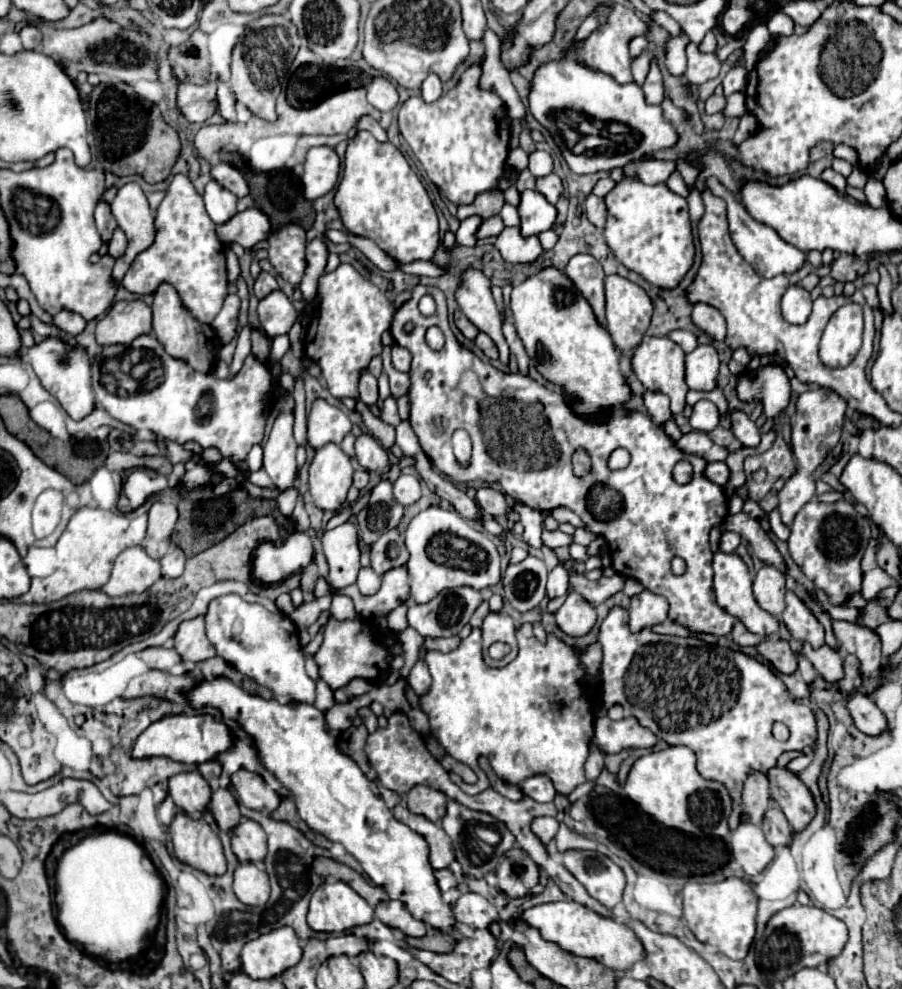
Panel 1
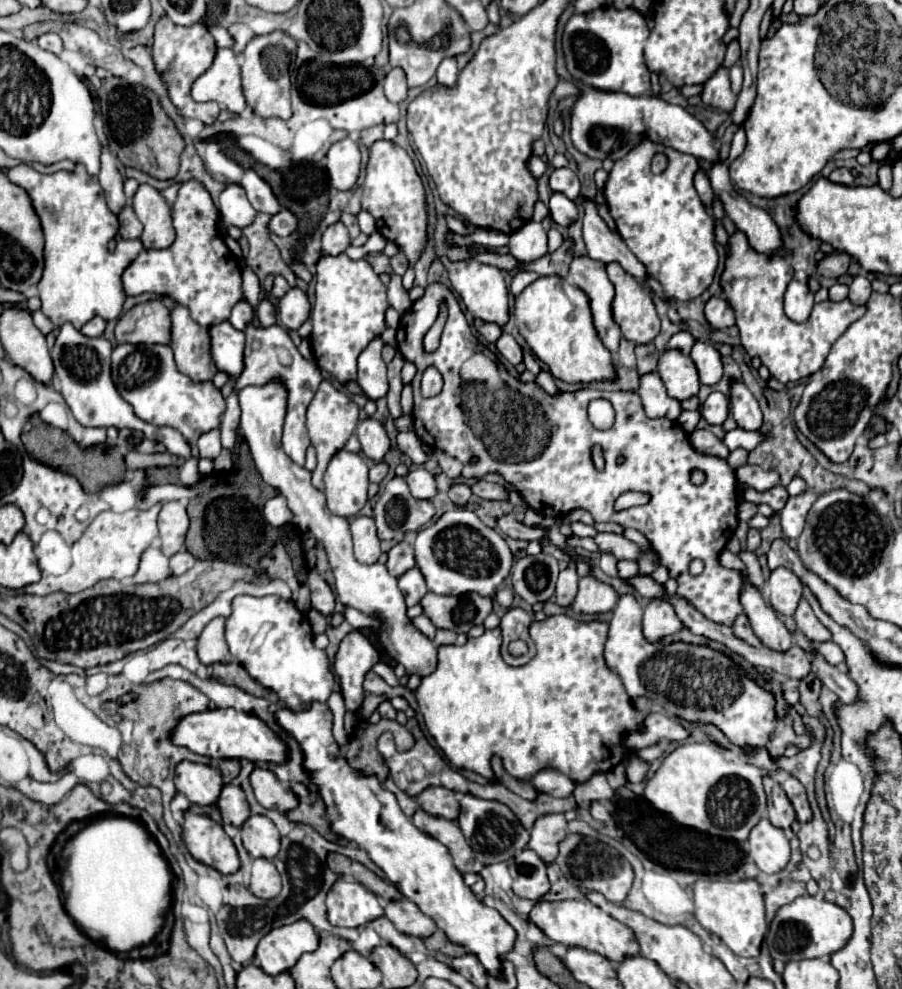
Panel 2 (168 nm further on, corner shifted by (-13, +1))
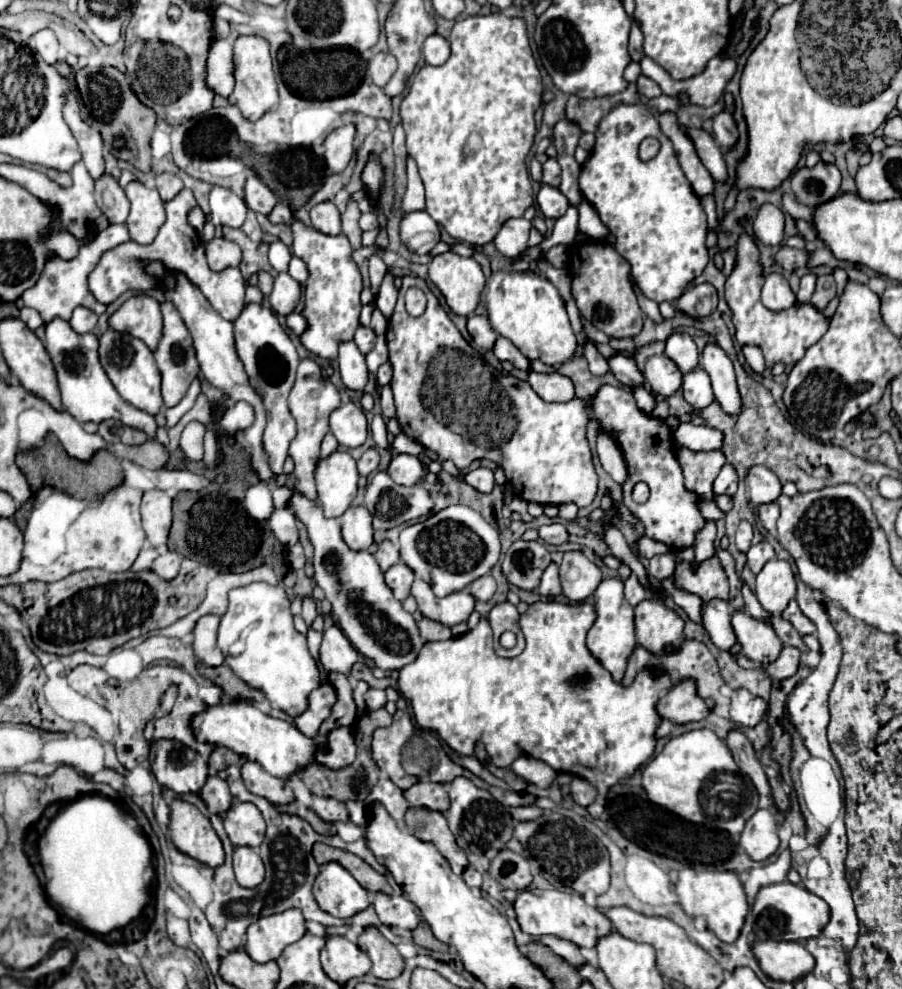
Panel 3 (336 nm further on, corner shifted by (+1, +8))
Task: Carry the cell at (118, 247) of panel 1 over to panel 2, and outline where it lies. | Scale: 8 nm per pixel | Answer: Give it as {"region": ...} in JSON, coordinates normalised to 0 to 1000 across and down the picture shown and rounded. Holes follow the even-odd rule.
{"region":[[[143,207],[132,215],[132,225],[134,225],[132,236],[134,236],[136,242],[154,242],[156,240],[159,228],[154,225],[154,221],[150,219],[150,215]]]}

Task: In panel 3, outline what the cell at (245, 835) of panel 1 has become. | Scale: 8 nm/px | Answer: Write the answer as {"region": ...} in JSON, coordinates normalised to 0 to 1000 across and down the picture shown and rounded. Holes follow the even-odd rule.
{"region":[[[261,811],[247,825],[249,839],[258,855],[287,855],[294,847],[294,829],[278,811]]]}

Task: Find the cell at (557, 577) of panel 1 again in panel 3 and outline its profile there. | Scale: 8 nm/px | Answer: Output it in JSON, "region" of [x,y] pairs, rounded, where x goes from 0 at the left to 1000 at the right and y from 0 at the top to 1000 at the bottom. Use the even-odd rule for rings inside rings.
{"region":[[[611,570],[604,578],[602,578],[602,586],[598,590],[598,601],[602,605],[615,605],[622,601],[622,588],[620,588],[620,574],[615,570]]]}

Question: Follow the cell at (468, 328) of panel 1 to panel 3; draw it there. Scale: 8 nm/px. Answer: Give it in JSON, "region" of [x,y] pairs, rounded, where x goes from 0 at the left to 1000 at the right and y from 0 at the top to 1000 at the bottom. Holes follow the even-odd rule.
{"region":[[[522,317],[518,324],[518,334],[529,350],[533,350],[538,354],[547,354],[551,338],[547,336],[547,332],[542,332],[542,324],[538,324],[538,320]]]}

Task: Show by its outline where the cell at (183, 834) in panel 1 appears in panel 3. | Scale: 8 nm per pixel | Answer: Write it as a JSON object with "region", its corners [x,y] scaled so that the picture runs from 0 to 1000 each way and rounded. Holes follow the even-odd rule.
{"region":[[[194,807],[190,811],[187,843],[196,859],[201,859],[203,863],[229,876],[247,874],[245,849],[238,843],[232,827],[225,825],[218,815]]]}

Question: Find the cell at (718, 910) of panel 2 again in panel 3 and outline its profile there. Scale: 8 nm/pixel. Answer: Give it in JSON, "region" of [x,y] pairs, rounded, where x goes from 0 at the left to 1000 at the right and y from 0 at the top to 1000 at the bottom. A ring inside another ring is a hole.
{"region":[[[759,878],[753,882],[753,890],[748,894],[748,902],[753,906],[755,918],[764,926],[779,926],[784,930],[784,938],[802,952],[813,952],[817,950],[826,924],[830,920],[828,906],[824,900],[824,894],[815,882],[773,882],[768,878]]]}

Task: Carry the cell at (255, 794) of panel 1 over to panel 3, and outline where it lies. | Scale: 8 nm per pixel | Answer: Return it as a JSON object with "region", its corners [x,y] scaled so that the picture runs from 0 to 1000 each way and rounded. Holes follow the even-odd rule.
{"region":[[[272,770],[267,775],[269,791],[276,801],[296,807],[300,813],[320,813],[327,809],[323,795],[316,789],[298,785],[285,770]]]}

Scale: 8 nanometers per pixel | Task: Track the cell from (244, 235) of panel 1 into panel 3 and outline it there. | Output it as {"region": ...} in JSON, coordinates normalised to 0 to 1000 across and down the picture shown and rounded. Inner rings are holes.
{"region":[[[309,204],[297,217],[297,221],[302,226],[320,226],[325,231],[325,257],[334,261],[343,271],[336,313],[343,332],[334,338],[334,346],[349,360],[371,364],[374,350],[382,344],[391,344],[391,332],[396,332],[400,315],[398,297],[402,293],[402,283],[396,267],[389,261],[389,247],[380,237],[365,239],[349,233],[347,229],[336,226],[325,218],[323,210],[316,204]]]}

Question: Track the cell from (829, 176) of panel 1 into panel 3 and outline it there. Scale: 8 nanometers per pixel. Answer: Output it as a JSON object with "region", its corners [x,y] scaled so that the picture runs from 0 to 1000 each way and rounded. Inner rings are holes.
{"region":[[[906,164],[901,170],[886,170],[877,176],[877,194],[884,204],[904,212],[906,208],[924,202],[930,196],[932,176],[926,166]]]}

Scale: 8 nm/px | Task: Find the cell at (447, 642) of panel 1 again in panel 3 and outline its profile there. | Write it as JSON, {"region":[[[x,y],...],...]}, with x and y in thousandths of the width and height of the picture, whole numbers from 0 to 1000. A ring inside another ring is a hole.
{"region":[[[469,625],[465,629],[465,637],[467,637],[467,645],[471,649],[480,649],[480,647],[498,647],[500,645],[500,637],[482,627],[476,627],[476,625]]]}

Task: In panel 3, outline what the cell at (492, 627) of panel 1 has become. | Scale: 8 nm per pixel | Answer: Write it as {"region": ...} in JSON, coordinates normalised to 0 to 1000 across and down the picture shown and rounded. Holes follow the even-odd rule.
{"region":[[[555,609],[551,613],[547,613],[544,621],[542,621],[542,629],[544,629],[544,635],[547,635],[547,645],[549,645],[549,659],[553,663],[575,663],[582,655],[582,645],[580,645],[580,639],[575,635],[575,619],[569,611],[564,609]],[[567,637],[571,643],[573,643],[573,653],[567,655],[567,657],[560,657],[555,651],[553,651],[553,643],[558,639]]]}

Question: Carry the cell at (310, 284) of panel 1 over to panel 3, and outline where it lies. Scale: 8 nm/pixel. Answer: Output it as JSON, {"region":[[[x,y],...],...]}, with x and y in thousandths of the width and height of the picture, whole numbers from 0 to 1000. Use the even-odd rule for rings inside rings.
{"region":[[[363,202],[345,210],[345,226],[360,237],[374,239],[378,235],[378,216],[371,208],[371,204]]]}

